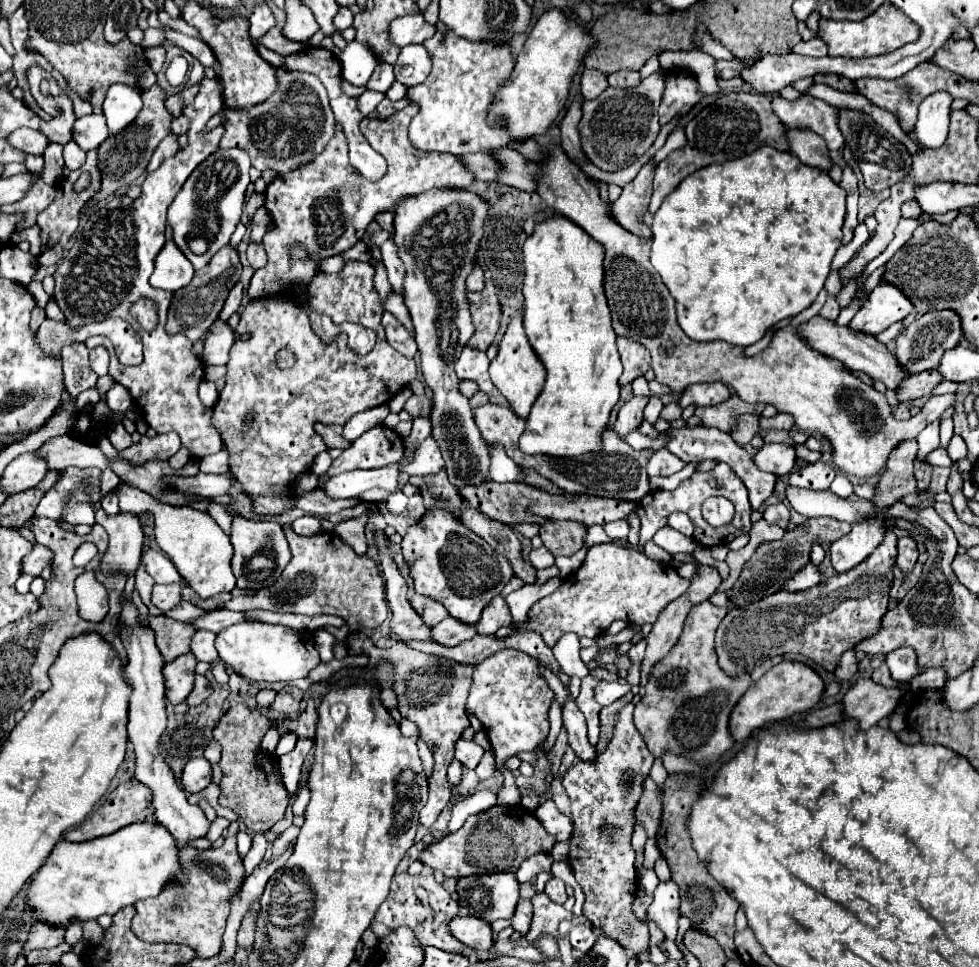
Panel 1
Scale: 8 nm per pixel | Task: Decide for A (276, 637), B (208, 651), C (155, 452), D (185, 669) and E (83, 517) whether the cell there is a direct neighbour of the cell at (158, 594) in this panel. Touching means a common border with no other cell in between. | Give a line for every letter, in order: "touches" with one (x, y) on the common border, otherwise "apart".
A: apart
B: apart
C: apart
D: apart
E: apart

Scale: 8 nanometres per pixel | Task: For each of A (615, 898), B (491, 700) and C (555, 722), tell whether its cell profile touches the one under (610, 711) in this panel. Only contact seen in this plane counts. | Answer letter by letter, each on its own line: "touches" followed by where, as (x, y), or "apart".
A: touches (613, 728)
B: apart
C: apart

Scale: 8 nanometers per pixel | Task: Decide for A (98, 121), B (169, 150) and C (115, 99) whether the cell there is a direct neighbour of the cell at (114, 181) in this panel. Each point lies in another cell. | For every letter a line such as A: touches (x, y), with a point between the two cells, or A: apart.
A: touches (102, 141)
B: touches (153, 151)
C: touches (134, 119)

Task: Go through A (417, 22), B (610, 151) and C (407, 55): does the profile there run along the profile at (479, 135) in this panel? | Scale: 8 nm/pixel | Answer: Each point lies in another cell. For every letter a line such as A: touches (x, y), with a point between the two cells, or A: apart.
A: touches (430, 37)
B: apart
C: touches (430, 67)

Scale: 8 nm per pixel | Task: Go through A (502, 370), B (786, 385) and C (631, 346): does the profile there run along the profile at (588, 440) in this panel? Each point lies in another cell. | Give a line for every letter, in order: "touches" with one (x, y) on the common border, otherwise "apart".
A: touches (538, 358)
B: touches (602, 262)
C: touches (620, 360)

